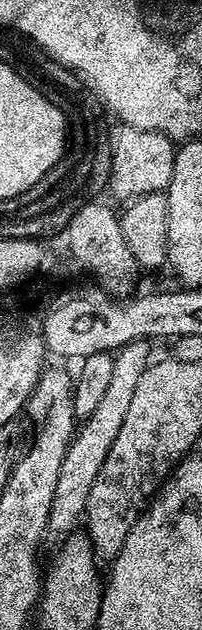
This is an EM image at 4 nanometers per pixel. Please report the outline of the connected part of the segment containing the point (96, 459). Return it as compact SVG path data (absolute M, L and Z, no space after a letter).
M138 339L130 341L114 355L114 369L112 370L111 380L106 394L103 395L99 405L77 426L72 444L68 446L66 457L62 457L62 469L58 472L58 485L54 485L54 501L50 504L50 517L48 518L48 535L56 538L56 541L63 540L69 533L77 530L76 521L84 515L84 506L88 503L90 489L94 489L94 481L98 481L98 473L106 461L106 453L110 453L110 445L118 441L118 432L122 430L122 424L126 422L126 412L130 410L134 398L134 388L137 387L142 373L150 366L150 360L153 358L153 344L147 339Z

